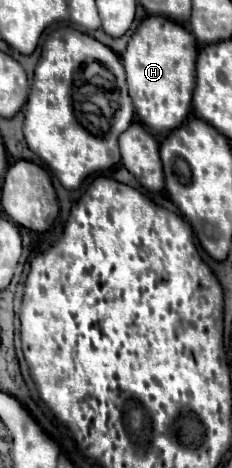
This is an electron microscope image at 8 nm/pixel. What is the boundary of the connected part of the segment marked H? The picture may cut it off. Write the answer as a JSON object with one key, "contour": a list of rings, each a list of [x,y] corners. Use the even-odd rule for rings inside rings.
{"contour":[[[146,16],[140,22],[140,26],[136,28],[136,32],[132,34],[126,50],[122,52],[128,92],[134,102],[138,120],[144,126],[148,126],[152,134],[168,134],[168,132],[172,132],[172,128],[180,126],[188,118],[190,106],[192,106],[192,88],[194,88],[194,80],[196,80],[196,74],[194,74],[196,72],[196,52],[198,52],[198,42],[192,36],[192,32],[188,32],[182,24],[176,24],[174,20],[170,20],[166,16]]]}

